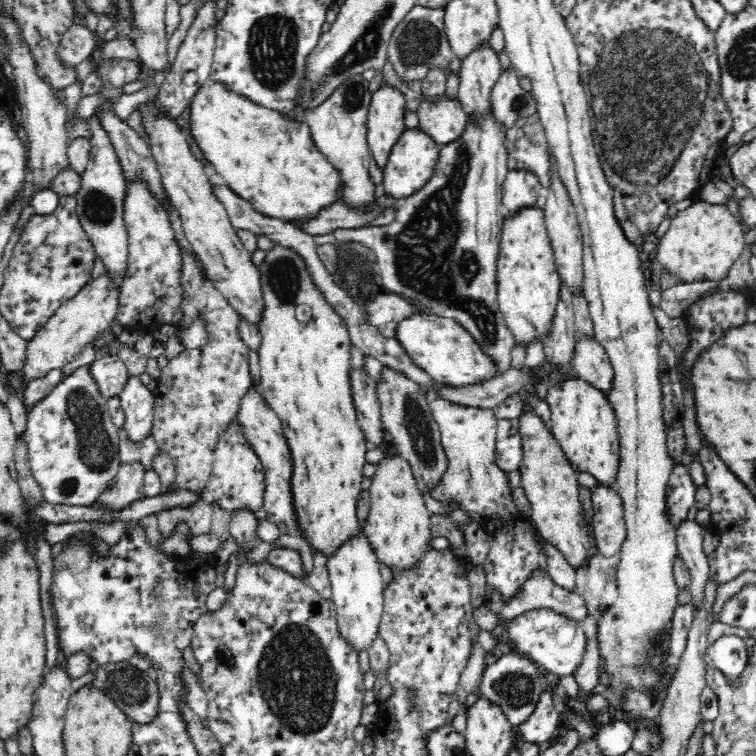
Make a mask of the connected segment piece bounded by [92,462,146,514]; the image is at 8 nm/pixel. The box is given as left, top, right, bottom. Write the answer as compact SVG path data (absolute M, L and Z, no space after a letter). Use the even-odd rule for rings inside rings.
M140 462L122 463L116 476L108 486L96 497L93 506L107 510L109 514L130 508L134 502L146 498L144 488L144 472L146 469Z

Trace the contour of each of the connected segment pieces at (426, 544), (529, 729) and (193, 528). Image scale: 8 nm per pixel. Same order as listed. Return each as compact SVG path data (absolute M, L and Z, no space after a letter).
M386 456L378 462L369 488L370 512L365 518L364 533L380 562L392 571L414 571L424 562L432 540L431 513L426 509L423 492L415 481L411 466L400 456Z
M547 689L540 696L534 714L526 722L522 722L515 731L520 732L524 740L528 742L541 743L554 738L556 728L561 727L558 724L559 717L556 706L554 706L554 698L552 698L550 690Z
M207 499L192 504L190 508L172 508L157 513L158 528L164 541L174 532L185 535L183 529L187 529L189 533L185 535L185 540L189 543L195 536L209 532L211 520L212 509Z

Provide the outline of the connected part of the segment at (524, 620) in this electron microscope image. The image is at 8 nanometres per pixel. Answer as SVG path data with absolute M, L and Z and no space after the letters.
M548 607L529 610L505 625L508 643L514 643L516 650L534 659L538 665L556 676L572 676L583 664L587 651L588 637L578 621L566 618Z

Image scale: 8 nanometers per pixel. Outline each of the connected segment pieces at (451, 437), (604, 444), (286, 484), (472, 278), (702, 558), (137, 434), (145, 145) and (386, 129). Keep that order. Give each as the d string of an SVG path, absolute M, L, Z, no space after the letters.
M429 393L428 403L432 409L434 420L438 423L441 432L441 444L444 448L445 459L448 460L448 466L444 474L436 483L435 487L429 489L430 496L442 504L459 508L469 517L471 522L476 522L482 526L490 538L490 550L486 559L480 565L481 571L486 577L486 588L488 592L498 592L504 605L511 603L520 593L523 592L524 584L528 582L536 572L541 572L549 576L548 555L544 551L542 536L539 533L536 523L532 520L530 512L522 512L516 509L512 486L508 480L508 471L504 471L496 463L496 437L497 437L497 418L491 409L474 408L464 406L439 396L438 393Z
M579 377L551 381L541 392L551 410L549 429L571 465L576 465L580 472L593 475L598 484L612 486L619 465L620 452L617 418L607 394Z
M250 388L249 394L242 400L237 417L240 421L240 427L244 429L244 433L251 441L256 455L261 459L264 466L265 489L261 517L272 524L276 524L284 534L303 536L304 528L300 525L299 516L296 515L295 492L292 491L294 464L288 441L283 433L281 420L265 400L260 398L254 388Z
M488 105L485 111L478 116L478 118L469 118L467 124L454 140L449 143L440 146L439 160L436 165L435 174L432 178L413 195L409 197L398 199L398 208L395 214L393 222L382 226L369 226L364 228L358 228L356 230L334 230L333 235L337 241L342 242L360 242L362 246L370 248L376 258L374 269L380 272L380 280L382 280L382 286L384 286L387 292L396 293L410 299L415 302L417 308L422 311L434 312L437 316L448 317L456 320L461 324L463 328L466 328L468 332L471 332L472 337L480 344L480 347L487 353L496 363L499 364L500 373L504 374L506 370L510 370L512 360L512 348L514 348L514 337L512 332L508 329L502 312L500 312L497 305L496 298L496 259L499 249L500 233L505 216L509 213L509 210L502 203L501 188L503 187L504 179L506 178L508 170L508 147L506 147L506 132L508 128L502 122L496 119L492 106Z
M687 518L677 524L676 542L678 556L682 557L692 577L690 593L693 609L704 600L705 584L709 576L709 558L704 551L704 536L711 528Z
M138 377L129 379L119 395L121 410L125 412L123 429L132 442L142 442L152 433L155 415L155 396Z
M99 107L99 109L100 112L95 113L97 114L97 120L114 147L127 184L134 184L136 182L144 183L147 192L161 204L161 207L166 212L172 210L172 206L170 206L170 195L168 195L168 191L164 188L164 183L162 182L162 177L156 164L156 159L153 157L149 142L144 139L142 133L136 131L131 124L128 124L127 120L122 120L116 114L114 108Z
M383 83L373 92L367 117L367 145L376 166L384 172L392 148L405 126L406 100L394 86Z

